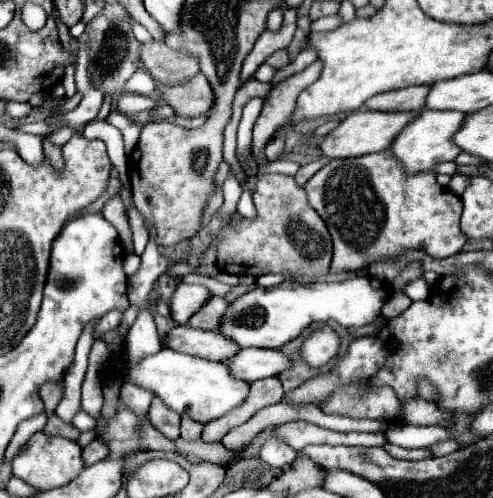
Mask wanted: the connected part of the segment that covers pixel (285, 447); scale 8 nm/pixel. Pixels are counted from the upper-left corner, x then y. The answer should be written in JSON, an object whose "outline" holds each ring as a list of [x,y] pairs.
{"outline":[[[271,434],[263,442],[263,446],[259,450],[259,458],[273,468],[283,468],[283,466],[291,464],[291,460],[295,460],[295,450],[289,448],[289,444],[285,444],[283,440],[279,440],[277,436]]]}

